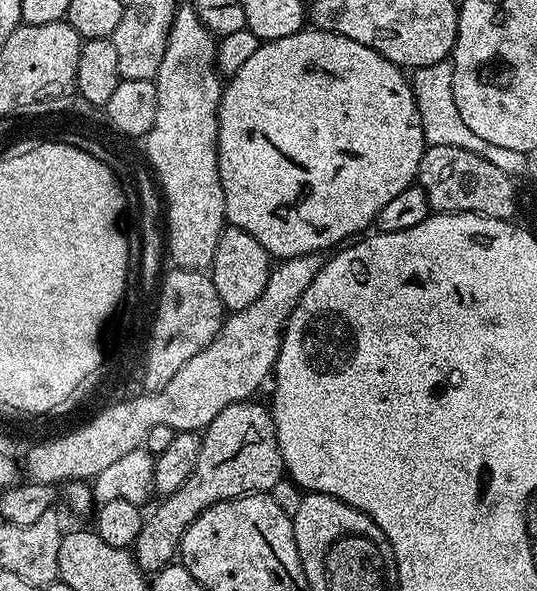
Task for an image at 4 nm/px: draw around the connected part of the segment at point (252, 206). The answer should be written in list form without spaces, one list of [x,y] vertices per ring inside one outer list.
[[[318,30],[289,34],[289,38],[264,40],[245,62],[245,66],[241,66],[241,70],[230,73],[219,103],[219,173],[221,186],[225,190],[226,223],[253,234],[253,238],[265,246],[268,254],[279,260],[297,258],[301,254],[327,252],[366,233],[374,225],[375,215],[396,194],[401,194],[401,190],[416,183],[424,147],[421,114],[417,110],[415,96],[411,93],[408,77],[404,69],[377,54],[377,50],[361,46],[361,42],[353,42],[353,38],[345,38],[336,32]]]

